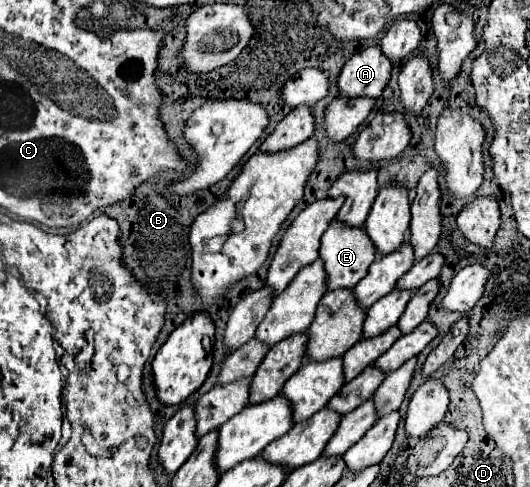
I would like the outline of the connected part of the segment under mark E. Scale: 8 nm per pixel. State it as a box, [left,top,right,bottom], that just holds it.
[321,219,377,291]

